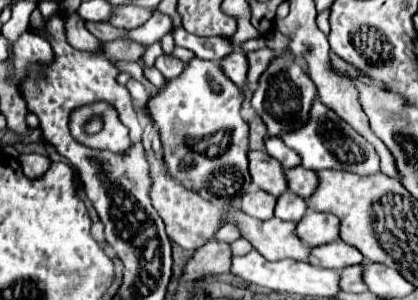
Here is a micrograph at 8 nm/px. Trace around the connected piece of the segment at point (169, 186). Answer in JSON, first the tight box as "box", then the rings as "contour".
{"box":[144,121,222,249],"contour":[[[150,121],[144,129],[144,147],[146,147],[146,153],[148,153],[148,159],[150,159],[150,171],[152,171],[152,179],[154,179],[154,187],[152,187],[152,203],[156,207],[156,211],[160,213],[160,217],[164,219],[166,223],[166,233],[168,237],[178,243],[180,247],[184,249],[200,249],[206,241],[212,239],[212,235],[218,231],[220,223],[222,223],[222,213],[216,205],[200,199],[200,195],[184,189],[178,181],[174,181],[168,173],[166,173],[166,167],[160,159],[154,157],[154,151],[150,147],[150,141],[148,141],[148,135],[152,133],[154,127],[150,127]]]}

